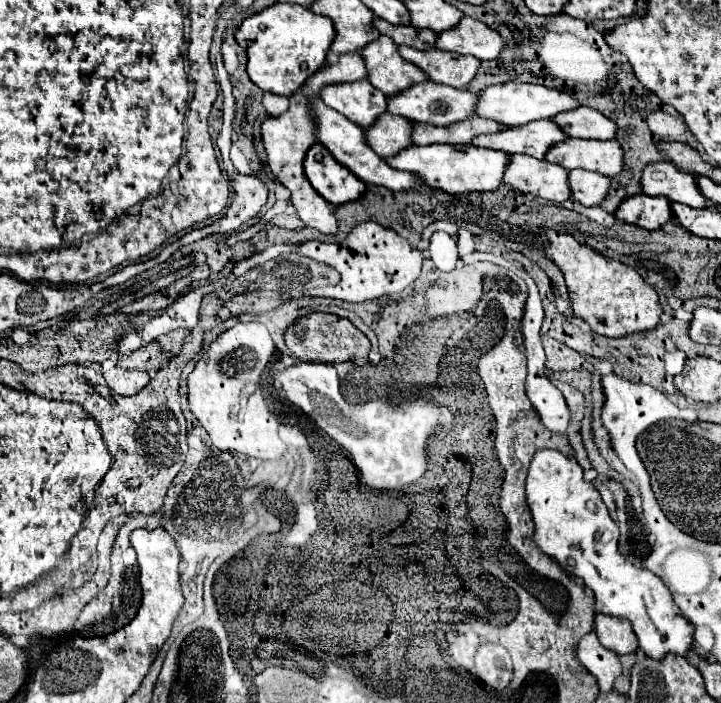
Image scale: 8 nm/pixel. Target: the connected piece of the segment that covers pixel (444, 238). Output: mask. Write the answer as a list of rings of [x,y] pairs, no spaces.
[[[434,232],[430,238],[430,258],[440,270],[452,270],[458,260],[456,240],[446,232]]]

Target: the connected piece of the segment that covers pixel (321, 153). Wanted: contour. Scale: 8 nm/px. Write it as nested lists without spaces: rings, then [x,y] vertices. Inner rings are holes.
[[[314,144],[306,152],[306,178],[312,188],[330,204],[346,204],[366,190],[366,184],[358,180],[350,170],[334,160],[334,156],[322,146]]]

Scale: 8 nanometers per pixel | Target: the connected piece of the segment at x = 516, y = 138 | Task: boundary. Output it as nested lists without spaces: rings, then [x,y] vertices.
[[[538,120],[518,128],[504,128],[496,134],[482,134],[474,138],[472,146],[502,150],[506,154],[520,152],[530,154],[534,158],[544,158],[546,150],[562,140],[566,140],[566,134],[558,130],[558,126],[554,126],[552,120]]]

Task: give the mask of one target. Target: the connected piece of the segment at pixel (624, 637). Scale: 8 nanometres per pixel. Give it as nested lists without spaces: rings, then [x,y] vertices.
[[[596,616],[596,634],[604,648],[616,654],[630,654],[638,648],[638,638],[628,620],[616,616]]]

